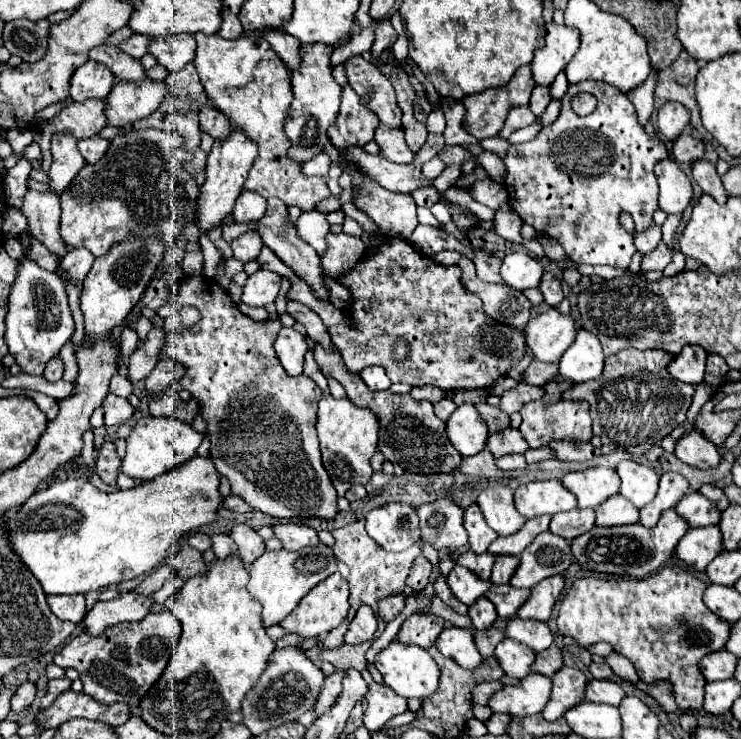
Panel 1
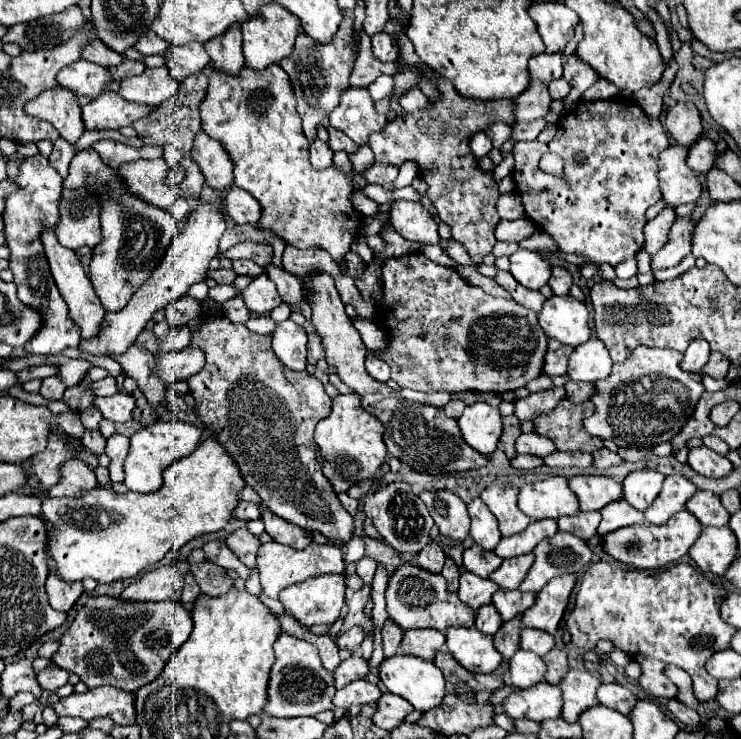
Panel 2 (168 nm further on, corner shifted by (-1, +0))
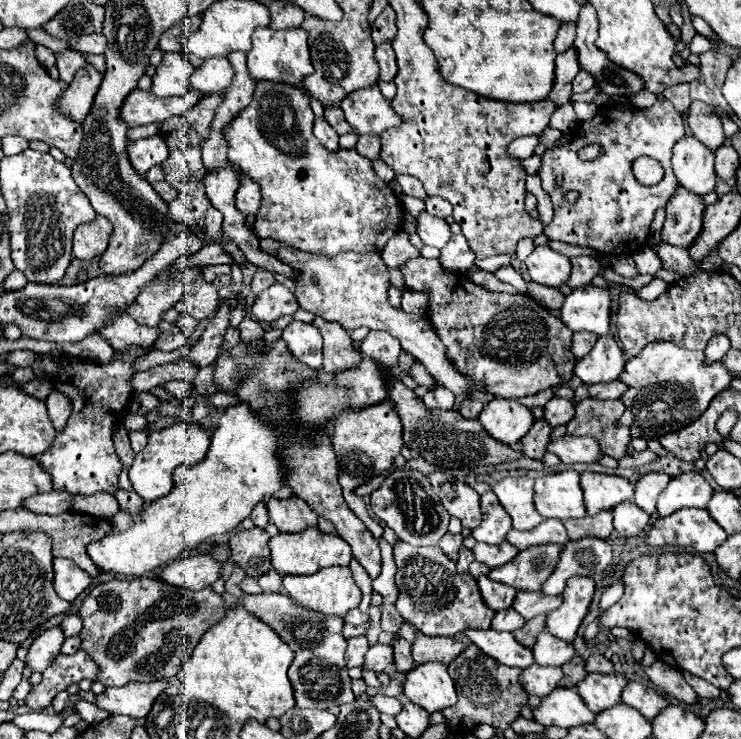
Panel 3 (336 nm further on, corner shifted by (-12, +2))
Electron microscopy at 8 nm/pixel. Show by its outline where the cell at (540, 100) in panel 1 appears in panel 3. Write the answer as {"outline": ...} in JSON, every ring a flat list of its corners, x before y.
{"outline":[[580,71,572,81,572,93,584,93,584,91,590,91,592,87,596,87,596,79,588,71]]}

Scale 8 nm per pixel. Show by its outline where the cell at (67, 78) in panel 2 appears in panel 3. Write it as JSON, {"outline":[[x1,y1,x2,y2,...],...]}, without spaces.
{"outline":[[66,49,62,53,56,53,56,67,60,71,60,79,70,83,76,75,76,71,86,65,86,59,82,53,78,53,76,49]]}

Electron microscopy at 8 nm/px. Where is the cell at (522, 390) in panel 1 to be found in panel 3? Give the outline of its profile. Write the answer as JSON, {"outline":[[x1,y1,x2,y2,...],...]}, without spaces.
{"outline":[[554,397,546,403,544,407,546,411,546,421,552,425,552,427,558,427,558,425,566,425,572,415,574,415,574,403,568,401,568,399,560,399,560,397]]}

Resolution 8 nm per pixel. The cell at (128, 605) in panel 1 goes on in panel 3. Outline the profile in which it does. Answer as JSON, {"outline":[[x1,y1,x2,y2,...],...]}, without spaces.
{"outline":[[200,553,200,555,176,559,176,563,170,563,162,571,160,579,170,583,170,585,178,585,178,587,198,591,198,589,212,585,220,577,220,567,222,565,212,555]]}

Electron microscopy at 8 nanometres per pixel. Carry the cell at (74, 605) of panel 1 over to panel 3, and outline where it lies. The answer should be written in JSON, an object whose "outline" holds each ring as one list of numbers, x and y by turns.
{"outline":[[54,557,54,589,64,601,74,601,90,585,90,581,90,575,76,567,76,563]]}

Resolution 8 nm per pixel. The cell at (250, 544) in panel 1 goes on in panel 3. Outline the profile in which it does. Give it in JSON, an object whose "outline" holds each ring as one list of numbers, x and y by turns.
{"outline":[[258,527,250,531,238,531,230,537,228,545,232,549,232,559,238,567,244,569,248,577,258,579,260,575,272,569,268,539,268,533]]}

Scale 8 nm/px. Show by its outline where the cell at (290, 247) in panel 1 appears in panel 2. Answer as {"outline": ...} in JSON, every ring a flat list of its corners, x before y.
{"outline":[[311,273,311,277,305,277,305,281,309,281,307,303,313,309,311,321,323,341,325,359,329,365,337,367,341,381,361,397,361,407,381,421,381,425,385,427,383,441,389,455,397,457,403,465,427,475,447,475,451,471,469,471,483,467,487,463,487,457,479,455,463,441,457,421,449,419,443,409,401,399,393,389,389,389,387,383,379,383,367,375,363,365,367,349,345,313,345,305,335,289,333,277,329,277,329,273]]}

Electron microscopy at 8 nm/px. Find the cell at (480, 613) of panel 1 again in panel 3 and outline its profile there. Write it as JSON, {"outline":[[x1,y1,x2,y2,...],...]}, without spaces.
{"outline":[[506,609,506,611,496,613,496,617,492,619,492,629,496,629,496,631,516,631,524,623,526,621,520,617,520,613,516,613,514,609]]}

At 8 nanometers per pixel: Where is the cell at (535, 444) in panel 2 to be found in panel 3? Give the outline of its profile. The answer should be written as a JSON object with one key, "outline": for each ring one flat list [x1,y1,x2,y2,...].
{"outline":[[570,435,550,441,548,451,556,453,562,459,562,463,598,463,598,459,604,455,596,439]]}

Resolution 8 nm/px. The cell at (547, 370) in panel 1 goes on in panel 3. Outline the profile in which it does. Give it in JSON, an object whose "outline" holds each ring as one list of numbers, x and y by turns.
{"outline":[[574,333,574,339,572,339,572,353,576,359,582,359,584,355,588,355,588,351,594,347,594,343,598,341,600,337,598,335,588,335,588,333]]}

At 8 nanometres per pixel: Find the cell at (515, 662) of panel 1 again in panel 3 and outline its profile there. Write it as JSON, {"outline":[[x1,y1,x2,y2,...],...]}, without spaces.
{"outline":[[534,663,522,671,520,685,526,689,528,695,536,695,542,699,558,687,560,679,562,679,560,667,540,667]]}

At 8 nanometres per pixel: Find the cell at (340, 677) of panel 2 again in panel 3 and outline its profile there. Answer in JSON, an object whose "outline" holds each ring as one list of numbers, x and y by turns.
{"outline":[[376,643,368,649,366,653,366,665,368,669,374,669,376,673,384,671,390,663,394,663,394,649,392,645,384,645,384,643]]}

